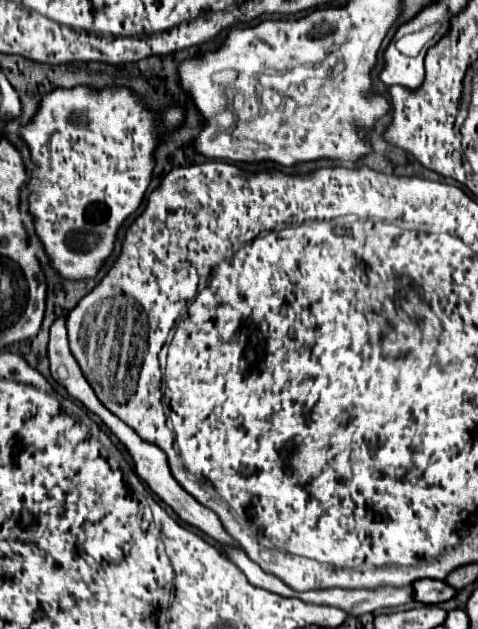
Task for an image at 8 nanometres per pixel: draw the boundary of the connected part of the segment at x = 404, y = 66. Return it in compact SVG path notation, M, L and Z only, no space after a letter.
M386 49L386 67L380 75L380 79L386 85L402 85L406 89L420 89L422 81L424 81L424 73L422 73L422 59L424 53L418 55L418 59L408 59L402 53L398 53L396 49Z

